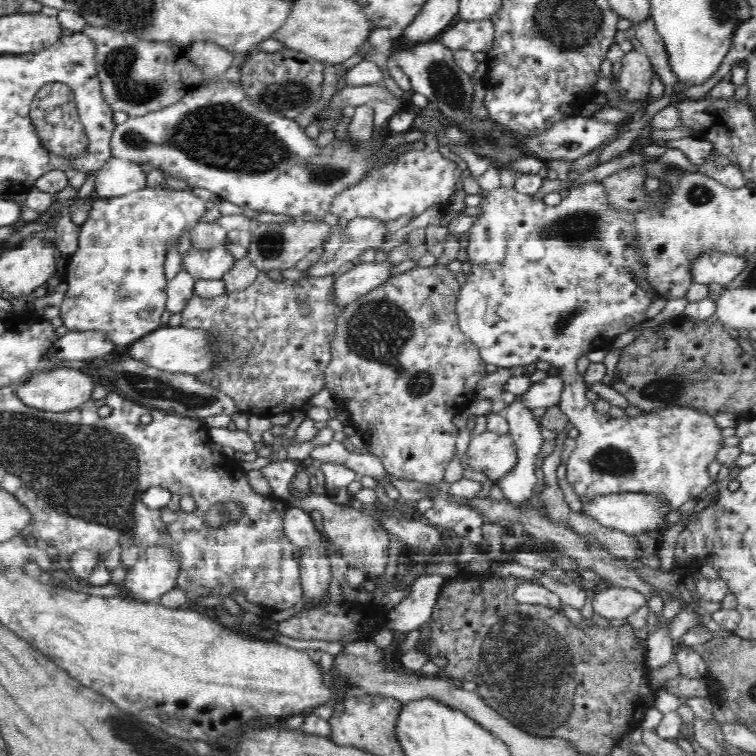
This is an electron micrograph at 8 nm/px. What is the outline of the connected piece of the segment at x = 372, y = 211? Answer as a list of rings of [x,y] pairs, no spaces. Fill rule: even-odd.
[[[430,147],[423,151],[404,153],[392,164],[377,170],[366,181],[360,182],[343,194],[330,207],[330,217],[378,216],[388,221],[398,218],[398,215],[416,213],[420,215],[426,208],[449,206],[449,198],[456,191],[461,170],[456,163],[445,158],[436,148]]]

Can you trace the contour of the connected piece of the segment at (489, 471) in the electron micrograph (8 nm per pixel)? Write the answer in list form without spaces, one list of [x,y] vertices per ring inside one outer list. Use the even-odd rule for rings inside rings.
[[[484,430],[472,435],[464,461],[468,468],[491,480],[502,480],[519,464],[517,440],[510,431],[499,434]]]

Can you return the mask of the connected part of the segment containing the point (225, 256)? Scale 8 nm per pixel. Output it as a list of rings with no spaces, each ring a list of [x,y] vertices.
[[[224,244],[213,247],[191,245],[182,254],[181,268],[199,279],[220,278],[230,268],[233,257]]]

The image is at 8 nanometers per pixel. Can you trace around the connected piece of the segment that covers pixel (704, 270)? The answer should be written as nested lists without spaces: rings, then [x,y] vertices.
[[[706,254],[694,262],[694,282],[724,286],[736,280],[748,266],[747,256]]]

